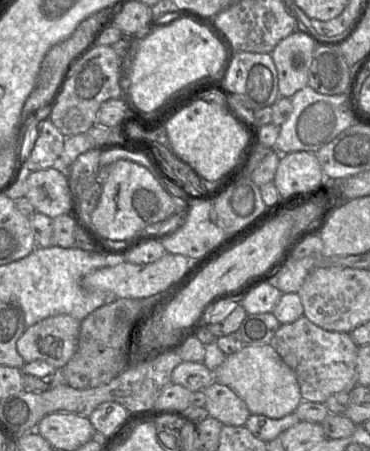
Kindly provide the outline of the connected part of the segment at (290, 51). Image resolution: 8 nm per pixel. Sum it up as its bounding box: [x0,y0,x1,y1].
[271,30,315,98]

